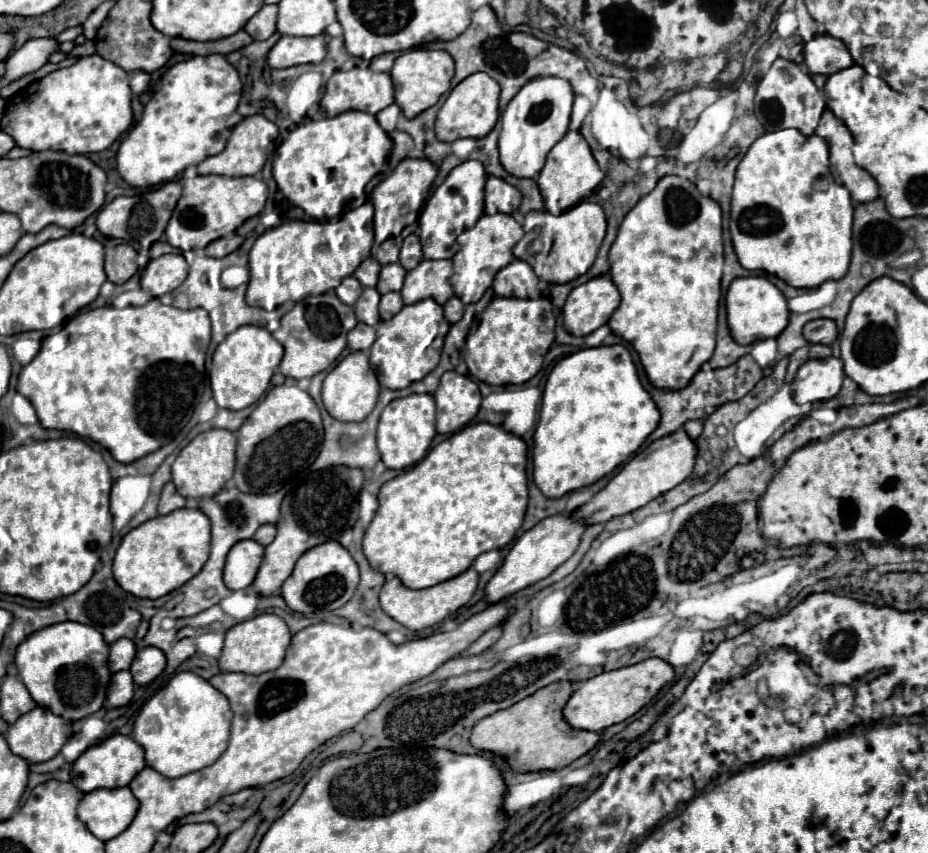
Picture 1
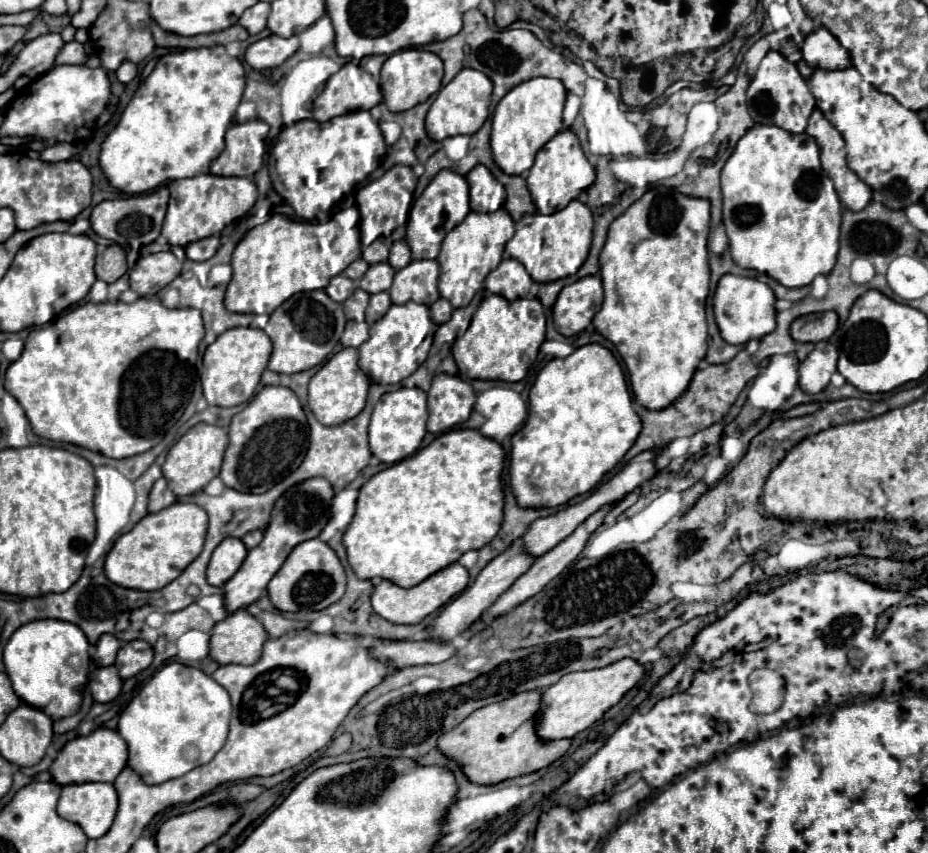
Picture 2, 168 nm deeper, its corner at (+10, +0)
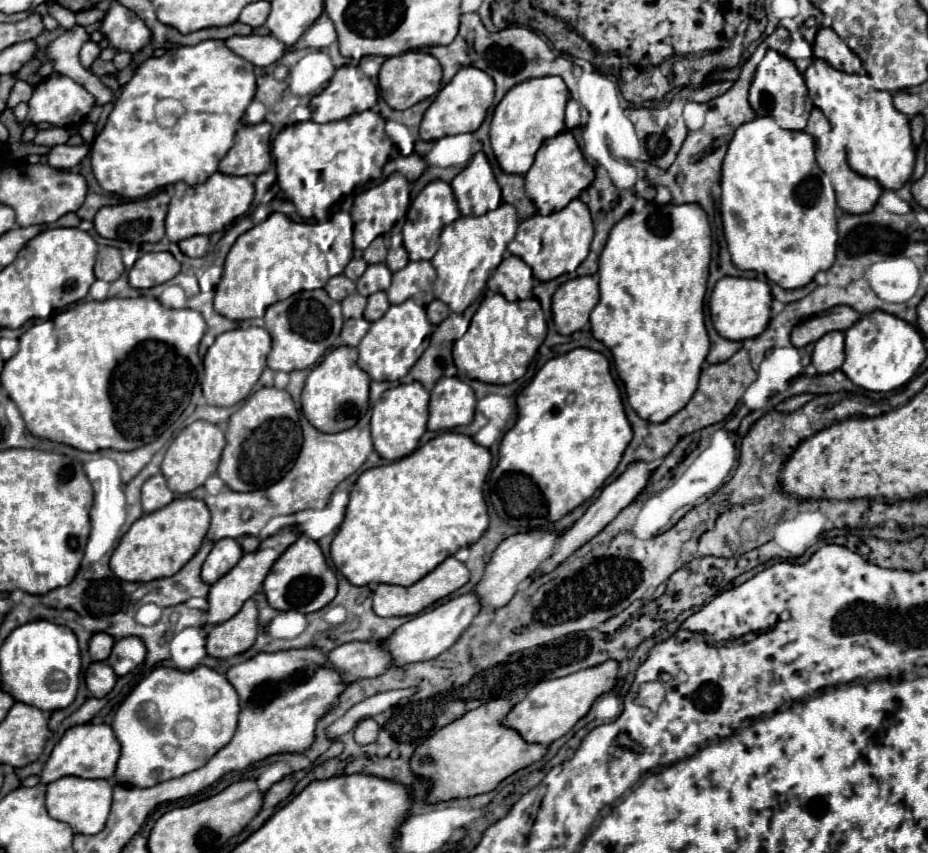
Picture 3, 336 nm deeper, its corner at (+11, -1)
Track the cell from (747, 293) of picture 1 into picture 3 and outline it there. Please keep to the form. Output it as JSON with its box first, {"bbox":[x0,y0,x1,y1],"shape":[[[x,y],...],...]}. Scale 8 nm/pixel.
{"bbox":[710,277,772,341],"shape":[[[722,277],[710,295],[710,315],[716,331],[728,341],[744,341],[758,337],[770,323],[772,293],[764,281],[742,279],[742,277]]]}

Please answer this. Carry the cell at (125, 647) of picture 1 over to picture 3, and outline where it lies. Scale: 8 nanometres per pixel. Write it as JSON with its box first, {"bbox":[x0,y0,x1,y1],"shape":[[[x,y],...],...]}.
{"bbox":[90,633,114,661],"shape":[[[96,633],[96,637],[90,639],[90,657],[92,661],[106,661],[112,653],[114,639],[108,633]]]}

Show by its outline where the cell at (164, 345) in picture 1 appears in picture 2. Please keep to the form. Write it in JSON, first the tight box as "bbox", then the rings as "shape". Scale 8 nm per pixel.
{"bbox":[5,298,205,458],"shape":[[[139,298],[133,304],[125,304],[125,302],[101,302],[101,304],[93,304],[93,302],[85,302],[65,314],[61,314],[55,322],[43,326],[43,328],[33,328],[25,340],[25,348],[23,354],[9,364],[7,372],[5,372],[5,390],[9,394],[15,396],[15,400],[23,406],[25,416],[33,428],[33,432],[37,436],[55,440],[55,442],[71,442],[75,446],[93,450],[93,452],[101,452],[109,458],[129,458],[141,452],[147,452],[149,448],[153,448],[155,444],[161,442],[161,438],[165,436],[165,432],[181,418],[185,406],[189,404],[189,398],[193,394],[193,386],[195,386],[195,362],[197,362],[197,350],[199,350],[199,342],[205,336],[205,328],[203,328],[203,320],[201,320],[201,312],[195,308],[165,308],[159,300],[153,298]]]}

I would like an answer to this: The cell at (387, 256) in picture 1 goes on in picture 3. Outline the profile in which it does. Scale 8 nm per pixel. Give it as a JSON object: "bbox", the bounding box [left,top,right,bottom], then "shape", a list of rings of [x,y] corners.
{"bbox":[364,237,386,263],"shape":[[[376,237],[376,241],[372,241],[372,245],[364,251],[364,259],[368,263],[382,263],[386,259],[386,247],[382,237]]]}

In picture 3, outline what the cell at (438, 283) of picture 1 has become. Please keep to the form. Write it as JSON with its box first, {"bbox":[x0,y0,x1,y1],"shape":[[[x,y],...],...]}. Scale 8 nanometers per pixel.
{"bbox":[386,261,436,307],"shape":[[[410,261],[404,269],[400,269],[392,275],[392,285],[386,291],[390,303],[404,303],[406,299],[414,299],[418,305],[426,307],[434,299],[434,293],[432,293],[432,287],[430,287],[434,277],[436,277],[436,271],[434,271],[430,261]]]}

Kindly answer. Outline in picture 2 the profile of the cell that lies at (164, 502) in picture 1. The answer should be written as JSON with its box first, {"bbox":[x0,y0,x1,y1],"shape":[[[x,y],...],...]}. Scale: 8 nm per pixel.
{"bbox":[147,478,177,512],"shape":[[[159,478],[159,480],[153,484],[153,488],[151,488],[149,506],[147,506],[147,508],[149,508],[149,512],[159,512],[159,510],[171,506],[175,500],[177,500],[177,498],[175,498],[173,492],[169,492],[165,478]]]}

